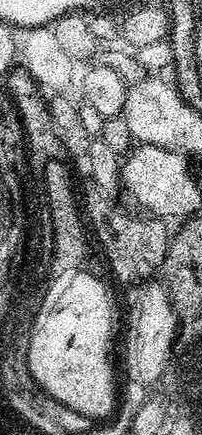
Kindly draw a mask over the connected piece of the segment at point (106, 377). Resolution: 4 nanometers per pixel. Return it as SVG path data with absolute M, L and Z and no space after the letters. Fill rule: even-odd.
M86 277L86 279L64 279L61 287L56 287L56 292L50 297L50 306L43 317L37 317L37 328L31 341L31 355L30 372L33 373L39 386L51 398L58 403L59 406L65 407L67 405L70 409L75 409L78 413L83 413L86 417L106 417L115 412L116 406L120 401L120 381L114 378L114 357L110 352L114 349L114 308L116 302L112 299L107 299L102 293L102 285L94 285L94 277Z

